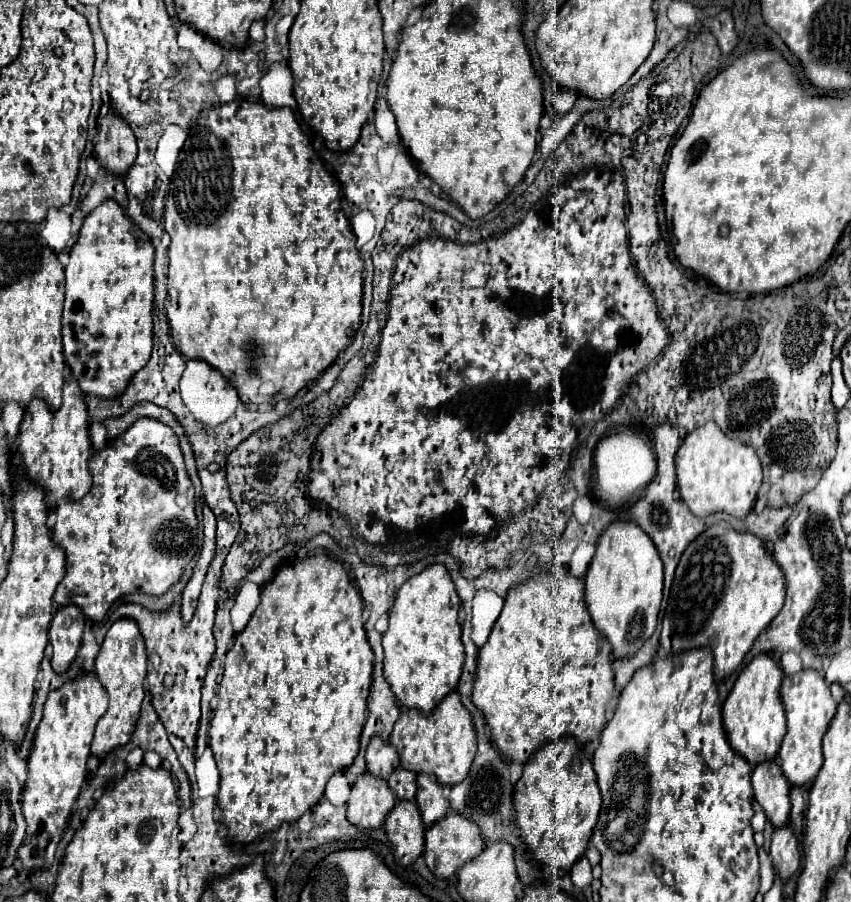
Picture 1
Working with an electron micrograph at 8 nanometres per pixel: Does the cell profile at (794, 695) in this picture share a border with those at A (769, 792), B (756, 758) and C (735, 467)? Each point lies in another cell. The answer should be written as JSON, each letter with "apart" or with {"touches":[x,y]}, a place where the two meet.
{"A":{"touches":[783,773]},"B":{"touches":[784,715]},"C":"apart"}

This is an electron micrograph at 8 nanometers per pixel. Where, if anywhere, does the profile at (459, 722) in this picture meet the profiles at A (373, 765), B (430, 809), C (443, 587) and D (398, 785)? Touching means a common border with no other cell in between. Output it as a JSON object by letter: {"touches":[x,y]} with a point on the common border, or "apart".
{"A":{"touches":[394,750]},"B":{"touches":[433,777]},"C":{"touches":[432,710]},"D":{"touches":[408,770]}}

